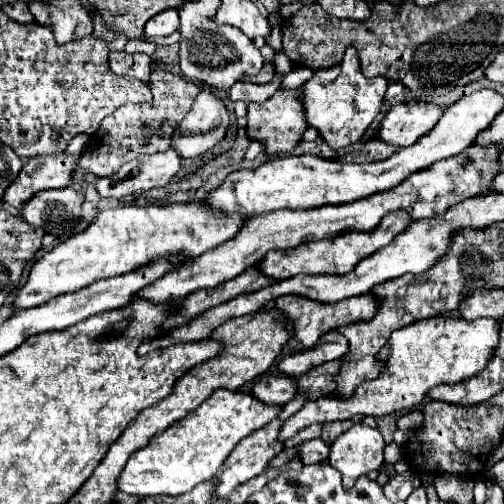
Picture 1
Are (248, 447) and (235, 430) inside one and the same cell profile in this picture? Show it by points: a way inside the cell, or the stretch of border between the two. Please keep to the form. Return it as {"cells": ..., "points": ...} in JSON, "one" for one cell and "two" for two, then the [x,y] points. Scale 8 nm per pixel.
{"cells":"two","points":[[216,477],[227,456],[231,454],[233,448],[243,438],[277,420]]}

